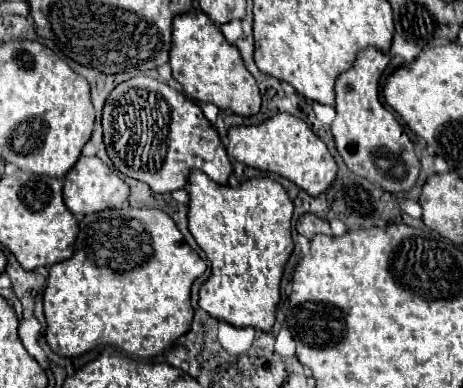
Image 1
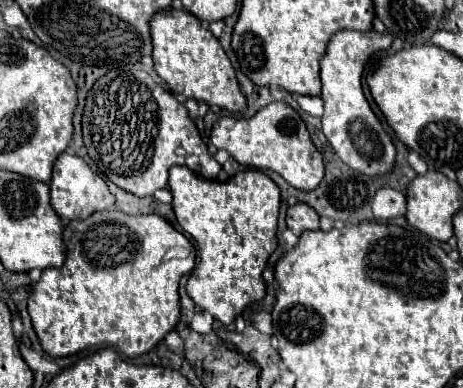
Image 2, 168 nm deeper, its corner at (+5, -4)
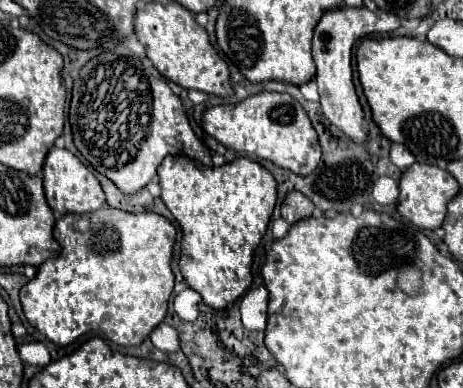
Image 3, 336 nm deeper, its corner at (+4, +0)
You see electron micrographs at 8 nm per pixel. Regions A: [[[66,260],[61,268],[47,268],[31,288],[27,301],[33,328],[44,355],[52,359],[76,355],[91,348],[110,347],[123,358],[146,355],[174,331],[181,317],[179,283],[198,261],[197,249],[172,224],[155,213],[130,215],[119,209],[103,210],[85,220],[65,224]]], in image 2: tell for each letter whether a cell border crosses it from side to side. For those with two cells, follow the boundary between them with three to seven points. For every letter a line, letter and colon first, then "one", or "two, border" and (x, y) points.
A: one

